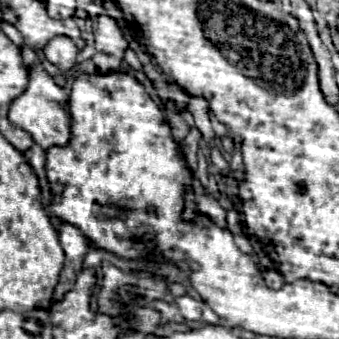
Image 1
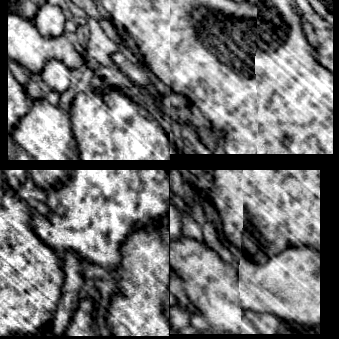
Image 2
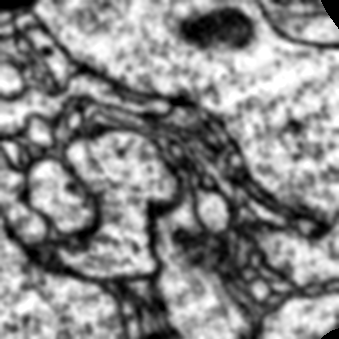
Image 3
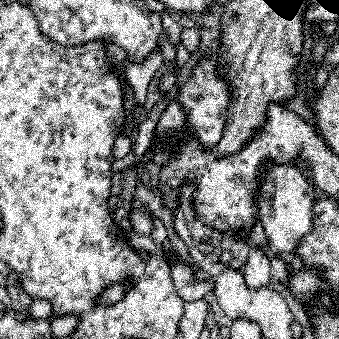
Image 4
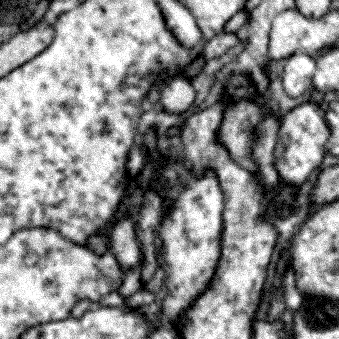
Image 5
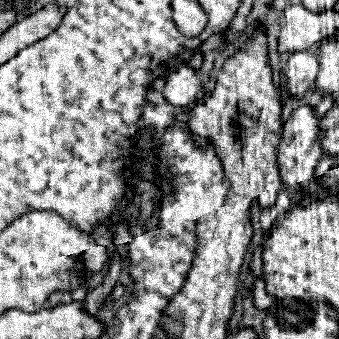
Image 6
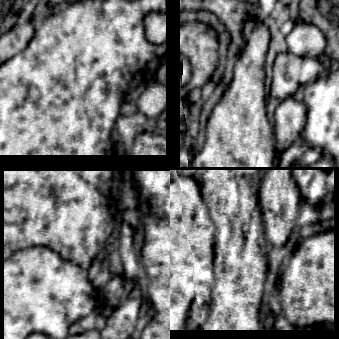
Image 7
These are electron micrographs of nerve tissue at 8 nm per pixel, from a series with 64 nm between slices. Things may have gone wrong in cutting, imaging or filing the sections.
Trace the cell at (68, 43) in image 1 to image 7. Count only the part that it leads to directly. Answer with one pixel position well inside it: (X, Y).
(288, 120)

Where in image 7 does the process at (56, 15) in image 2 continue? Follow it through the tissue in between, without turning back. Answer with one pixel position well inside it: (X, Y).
(307, 43)

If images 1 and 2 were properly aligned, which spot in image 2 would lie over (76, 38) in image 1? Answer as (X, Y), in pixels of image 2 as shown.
(69, 54)

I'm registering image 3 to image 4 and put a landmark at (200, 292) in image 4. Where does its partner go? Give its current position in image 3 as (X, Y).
(70, 83)

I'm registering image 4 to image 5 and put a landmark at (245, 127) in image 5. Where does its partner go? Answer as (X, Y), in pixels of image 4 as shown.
(230, 191)

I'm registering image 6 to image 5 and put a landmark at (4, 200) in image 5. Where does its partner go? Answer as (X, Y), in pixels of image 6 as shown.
(6, 185)

